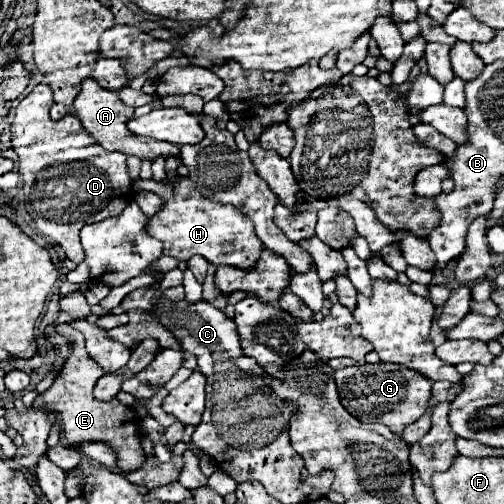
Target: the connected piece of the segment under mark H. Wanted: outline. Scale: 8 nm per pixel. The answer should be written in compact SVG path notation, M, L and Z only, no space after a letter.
M178 177L174 181L174 191L176 191L174 197L164 203L164 209L158 211L150 219L150 225L148 225L148 233L164 243L164 255L170 255L178 261L188 261L192 255L202 255L204 259L208 259L214 265L232 265L238 269L252 269L258 263L258 259L264 251L264 245L256 237L252 221L246 215L236 211L236 207L232 207L232 205L216 203L216 199L204 197L188 177Z

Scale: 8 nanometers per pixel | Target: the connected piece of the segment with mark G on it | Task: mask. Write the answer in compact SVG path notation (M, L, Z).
M364 363L356 367L342 367L334 371L334 381L338 387L340 403L352 417L362 423L382 423L398 435L426 411L432 387L430 379L424 379L416 371L392 363Z

